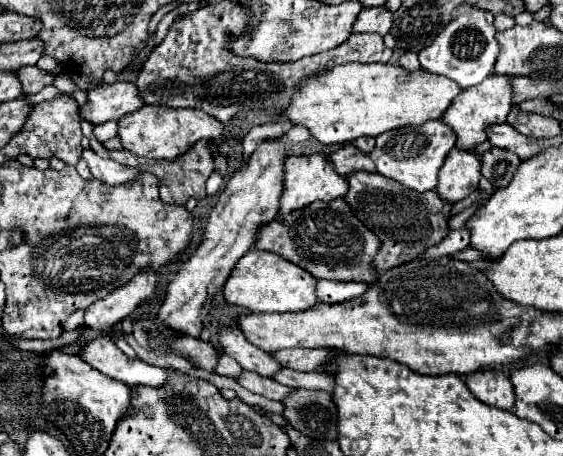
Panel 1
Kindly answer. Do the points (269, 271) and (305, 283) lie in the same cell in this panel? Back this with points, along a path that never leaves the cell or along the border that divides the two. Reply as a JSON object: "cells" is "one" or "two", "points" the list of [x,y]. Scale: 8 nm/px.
{"cells":"one","points":[[304,284]]}

